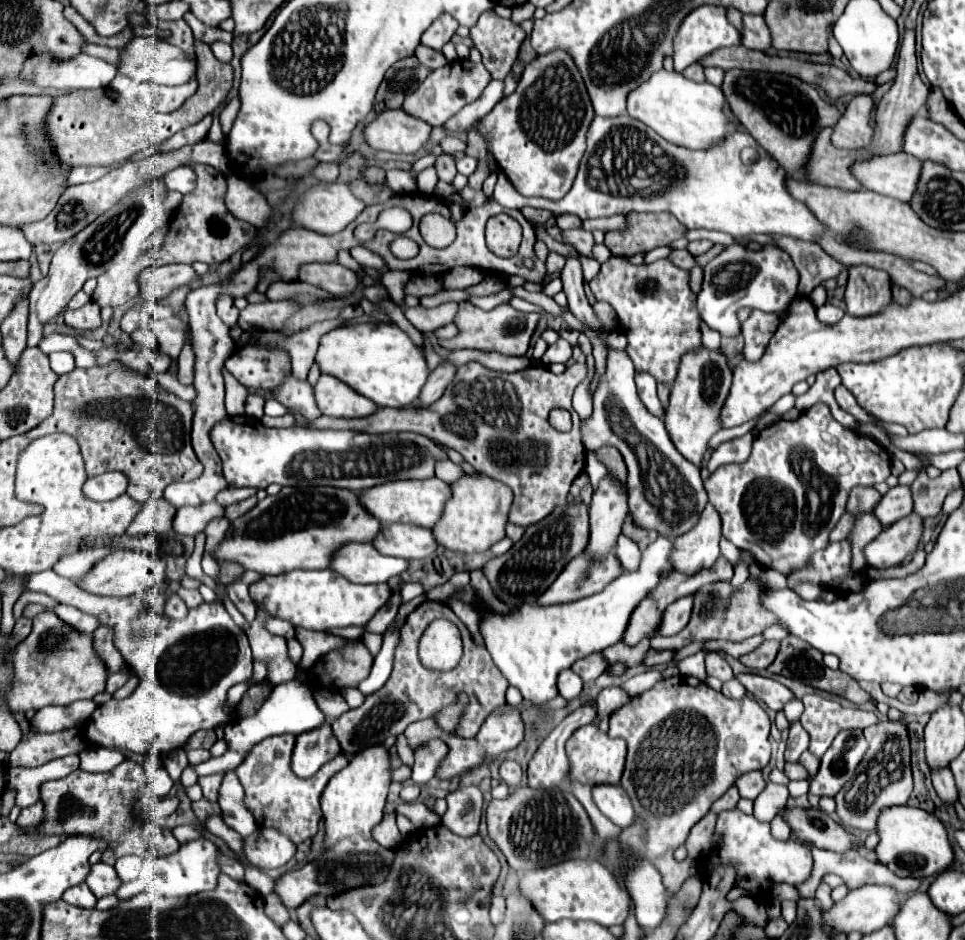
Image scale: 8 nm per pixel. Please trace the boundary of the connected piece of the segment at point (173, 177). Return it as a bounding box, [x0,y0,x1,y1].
[165,167,195,195]

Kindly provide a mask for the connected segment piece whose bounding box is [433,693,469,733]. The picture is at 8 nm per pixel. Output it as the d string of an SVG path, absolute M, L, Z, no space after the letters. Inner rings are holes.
M459 693L455 703L451 703L451 705L447 705L447 707L443 707L443 709L433 717L433 719L435 719L435 723L437 723L437 727L439 727L441 731L455 733L455 729L457 729L457 725L459 725L459 719L461 719L461 715L463 715L465 707L467 707L467 703L469 703L467 695L465 695L465 693Z

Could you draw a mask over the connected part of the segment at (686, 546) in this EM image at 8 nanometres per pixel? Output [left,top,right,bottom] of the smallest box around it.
[671,503,721,575]

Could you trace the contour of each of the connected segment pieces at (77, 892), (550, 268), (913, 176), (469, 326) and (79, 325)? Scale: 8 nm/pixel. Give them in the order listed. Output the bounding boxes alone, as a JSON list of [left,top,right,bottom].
[[63,883,97,907],[547,253,565,273],[851,151,921,203],[439,303,539,355],[63,301,101,331]]

